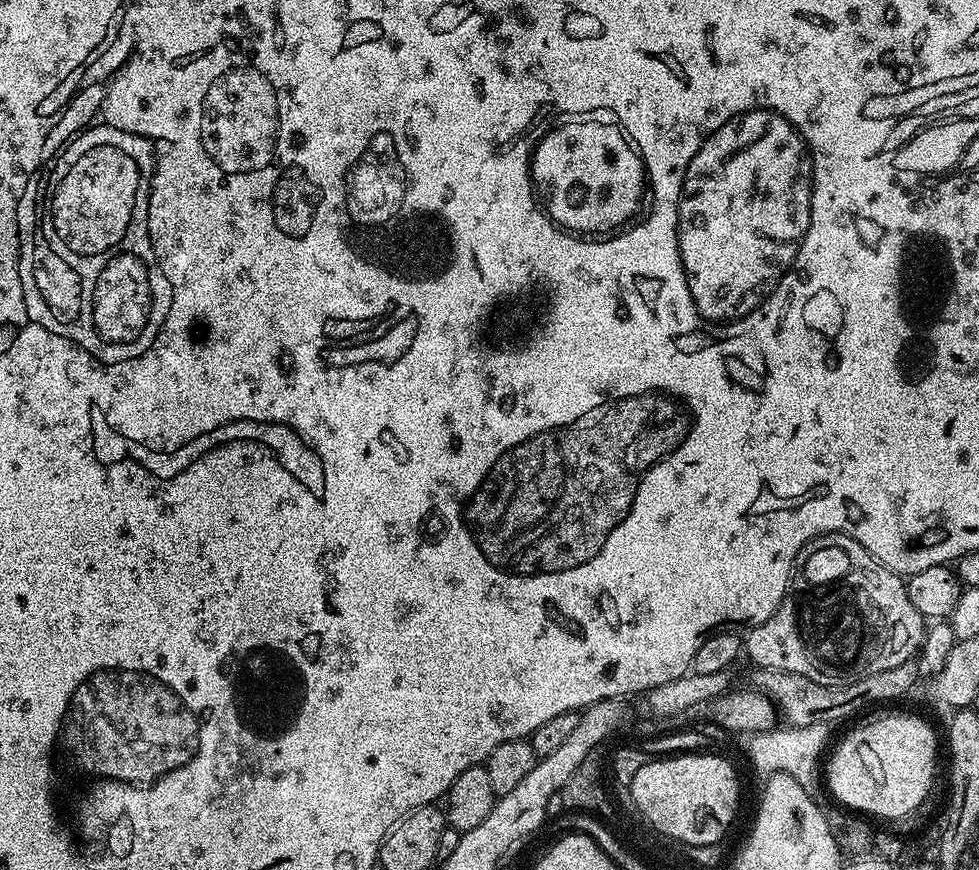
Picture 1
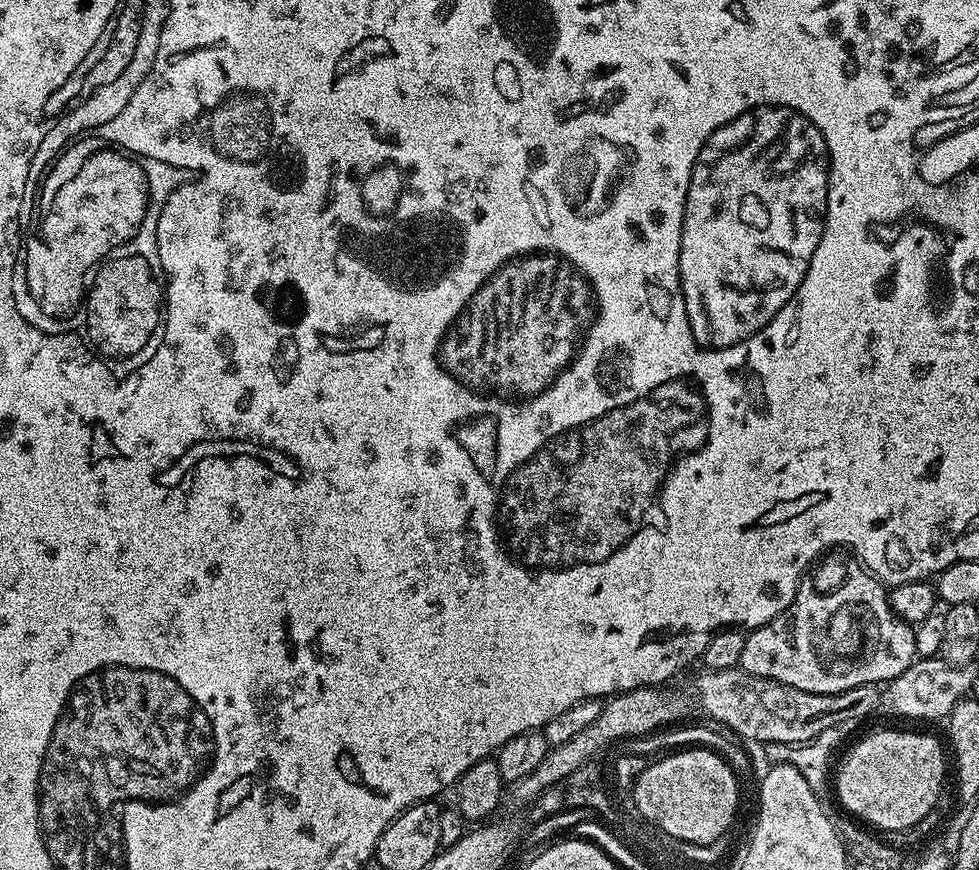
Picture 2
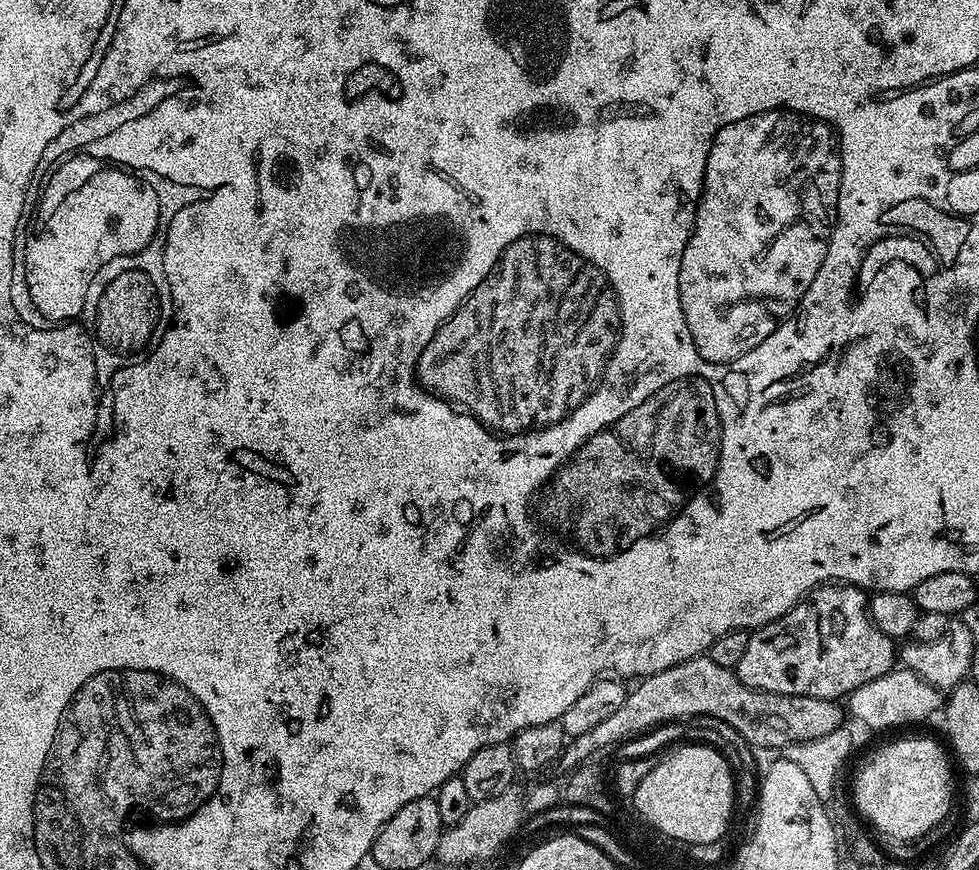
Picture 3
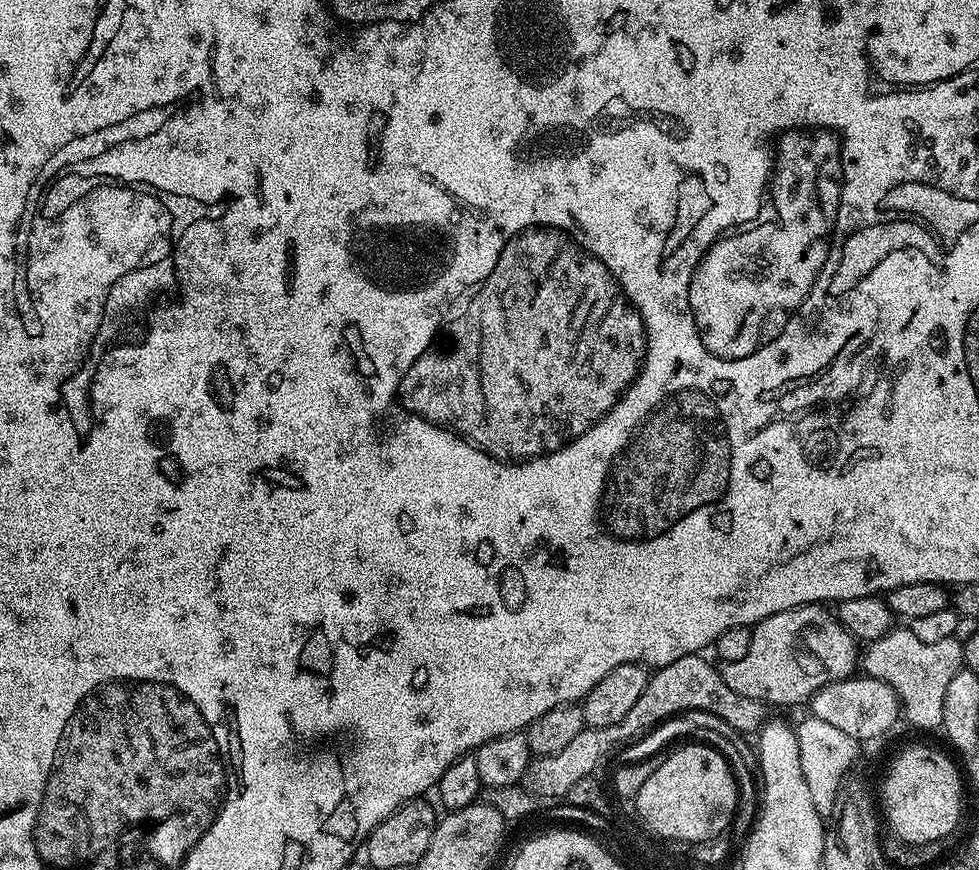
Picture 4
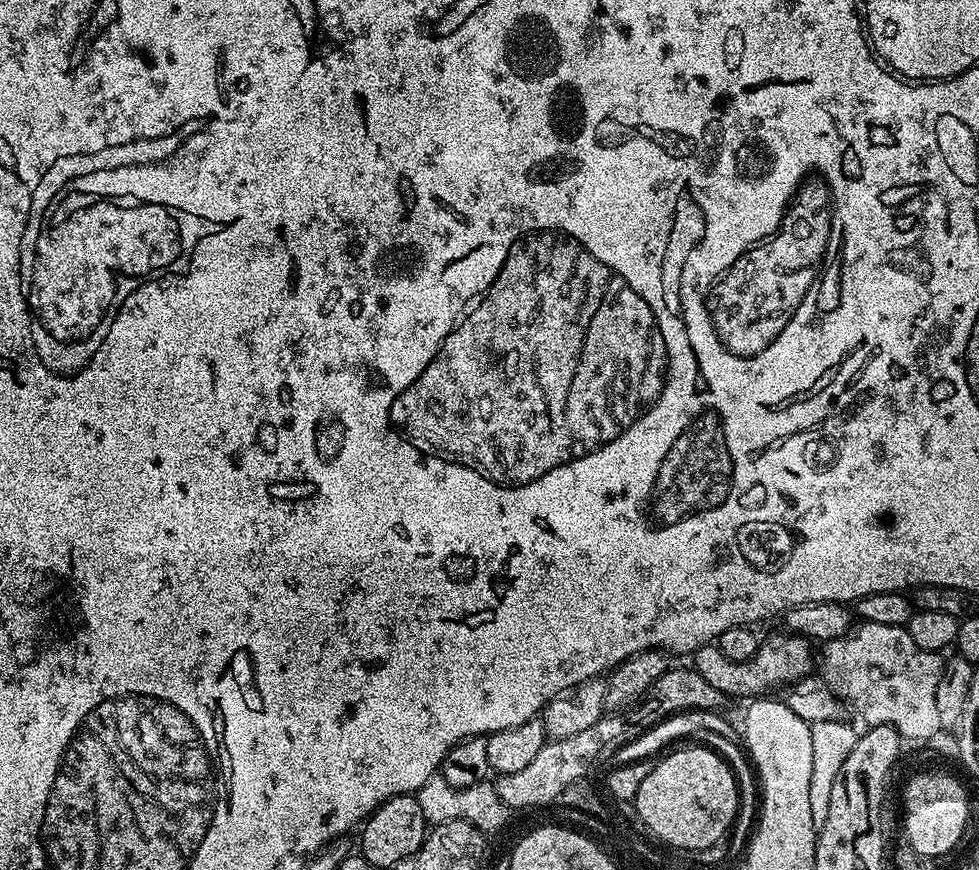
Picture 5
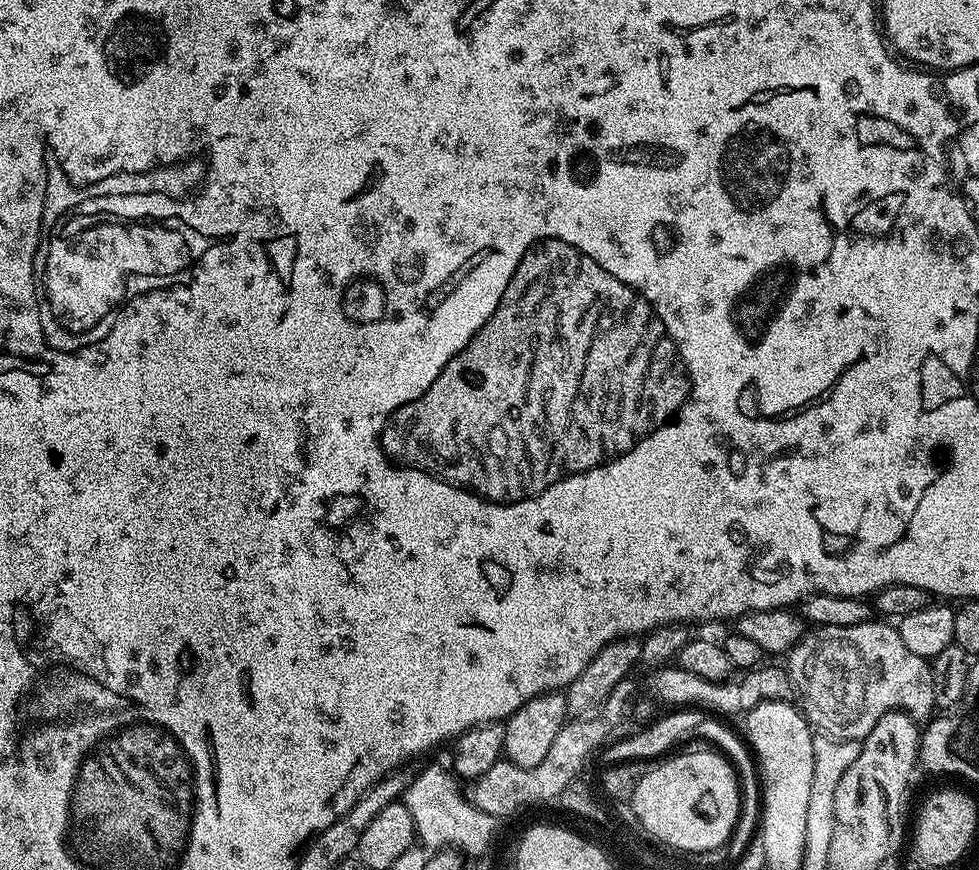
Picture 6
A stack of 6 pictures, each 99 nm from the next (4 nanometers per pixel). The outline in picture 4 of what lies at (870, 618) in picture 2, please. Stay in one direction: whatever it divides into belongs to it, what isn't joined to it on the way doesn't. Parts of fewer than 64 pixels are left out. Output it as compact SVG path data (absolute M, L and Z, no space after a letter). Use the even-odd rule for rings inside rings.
M804 604L801 608L782 610L778 614L770 614L770 618L761 620L752 628L750 651L739 662L730 662L720 668L726 686L730 686L734 694L742 694L742 698L763 700L765 705L773 706L772 704L800 704L803 700L804 703L811 701L812 695L822 686L849 679L857 671L858 661L862 656L861 649L856 637L839 623L831 611L827 612L824 608L827 607L820 604Z

